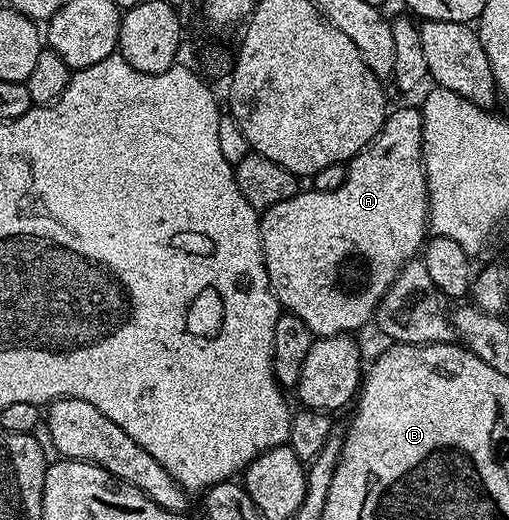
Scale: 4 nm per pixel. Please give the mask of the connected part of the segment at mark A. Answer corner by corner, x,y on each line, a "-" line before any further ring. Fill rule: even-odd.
416,106
413,107
401,107
398,111
390,110
385,116
385,124
379,129
379,133
369,144
356,155
354,159
349,160
345,169
345,180
343,185
339,185
339,189
331,189
330,191
314,191
312,189
301,189
295,197
291,197
287,201
279,201
279,205
271,205
266,211
260,212
259,222
261,225
261,248
263,249
263,257
265,258
265,268
267,269
267,277
269,278
269,284
273,290
273,295
277,298
278,304
288,314
299,317
299,321
304,321
307,325
307,329
311,329
314,336
320,337
323,335
348,335
350,333
357,333
357,330
364,325
365,322
372,320
377,313
377,306
381,304
381,298
384,297
389,290
391,290
394,281
397,279
397,274
404,269
412,261
412,259
418,258
419,252
422,250
423,244
427,239
427,224
429,221
429,190
427,189
427,181
425,180
425,160
421,154
421,142
423,141
423,121
421,120
420,110

